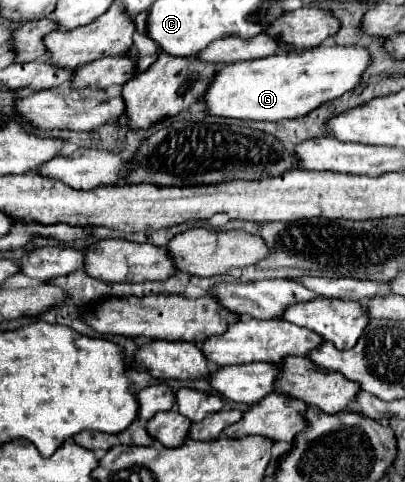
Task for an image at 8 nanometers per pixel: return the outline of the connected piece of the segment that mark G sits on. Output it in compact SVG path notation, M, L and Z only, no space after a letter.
M317 46L301 52L279 52L275 56L235 62L219 68L207 94L207 112L237 120L281 122L307 116L325 102L351 92L363 72L369 68L371 56L363 46Z

